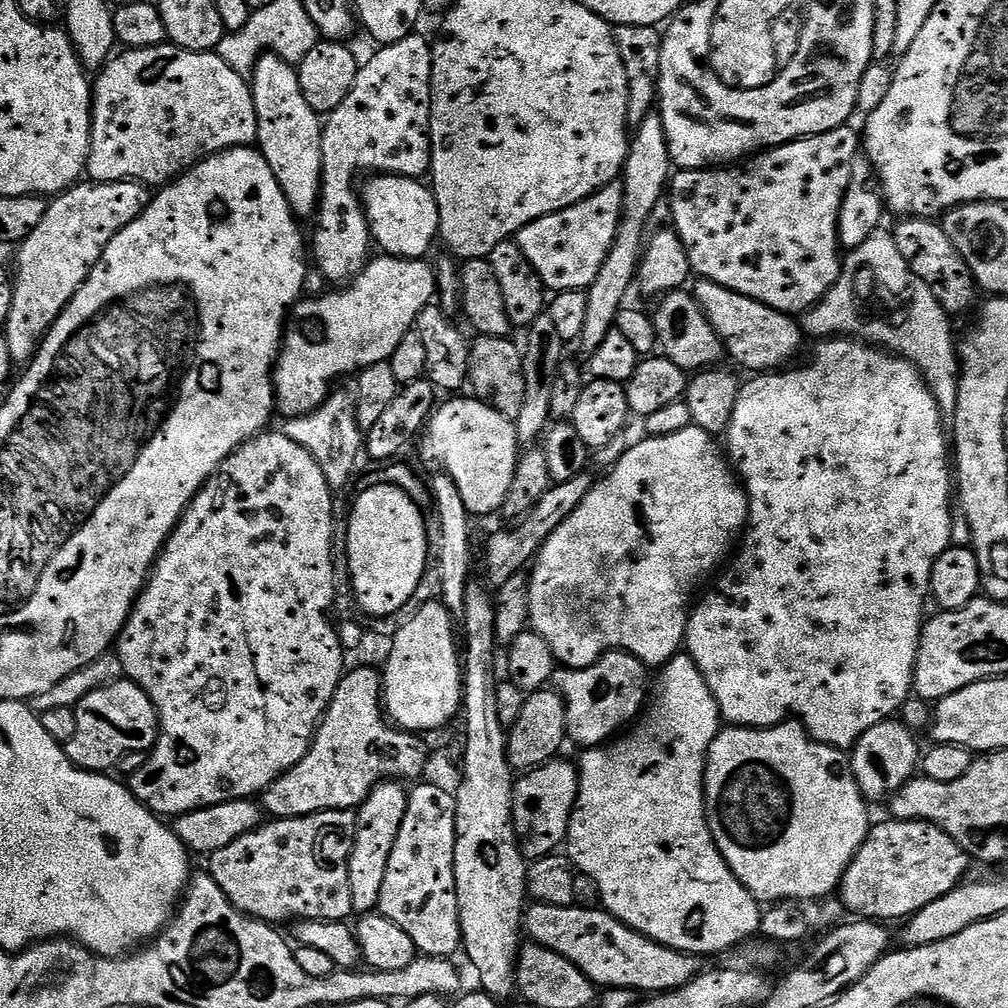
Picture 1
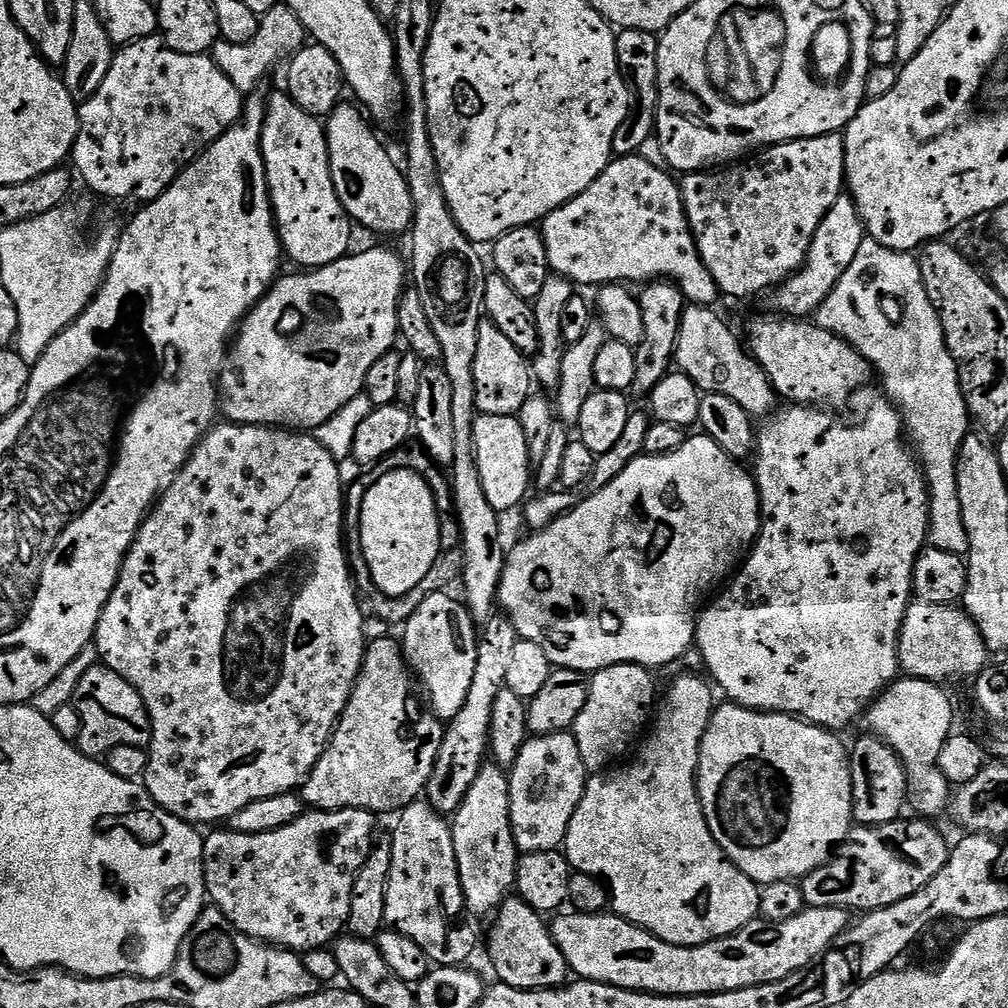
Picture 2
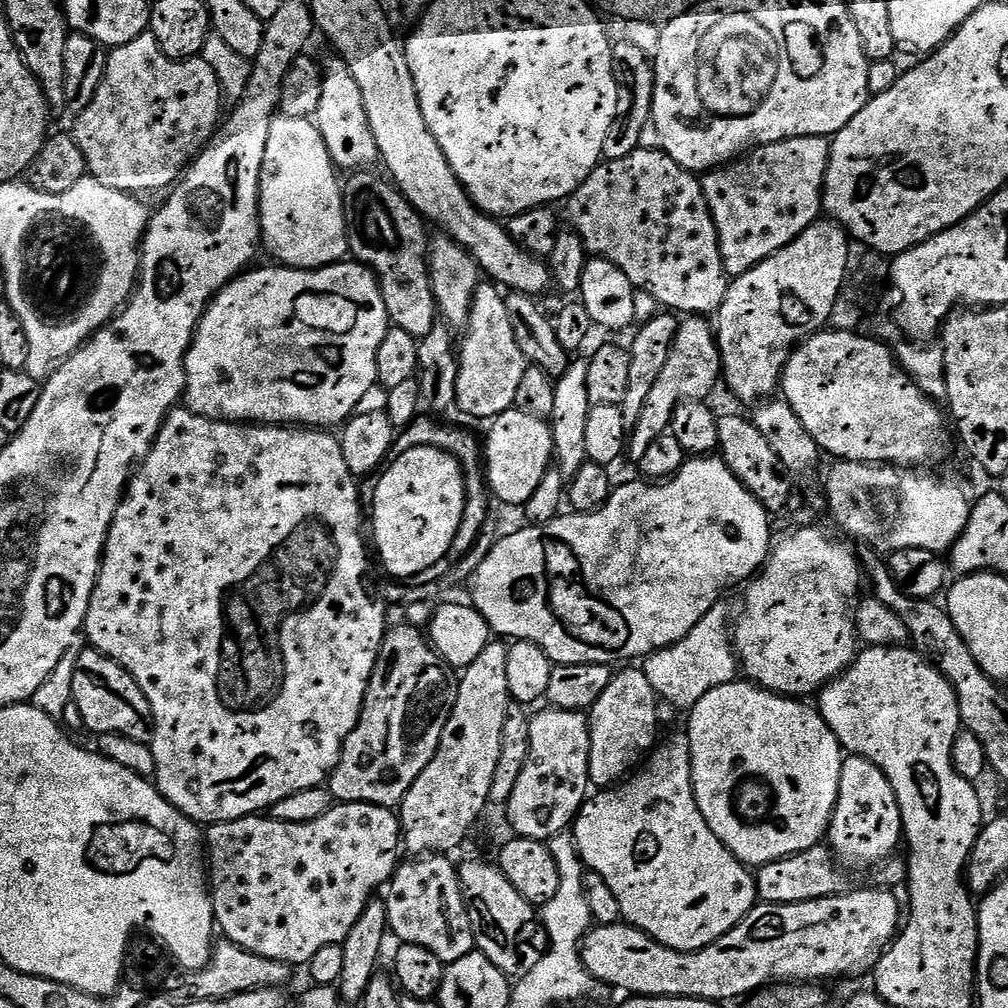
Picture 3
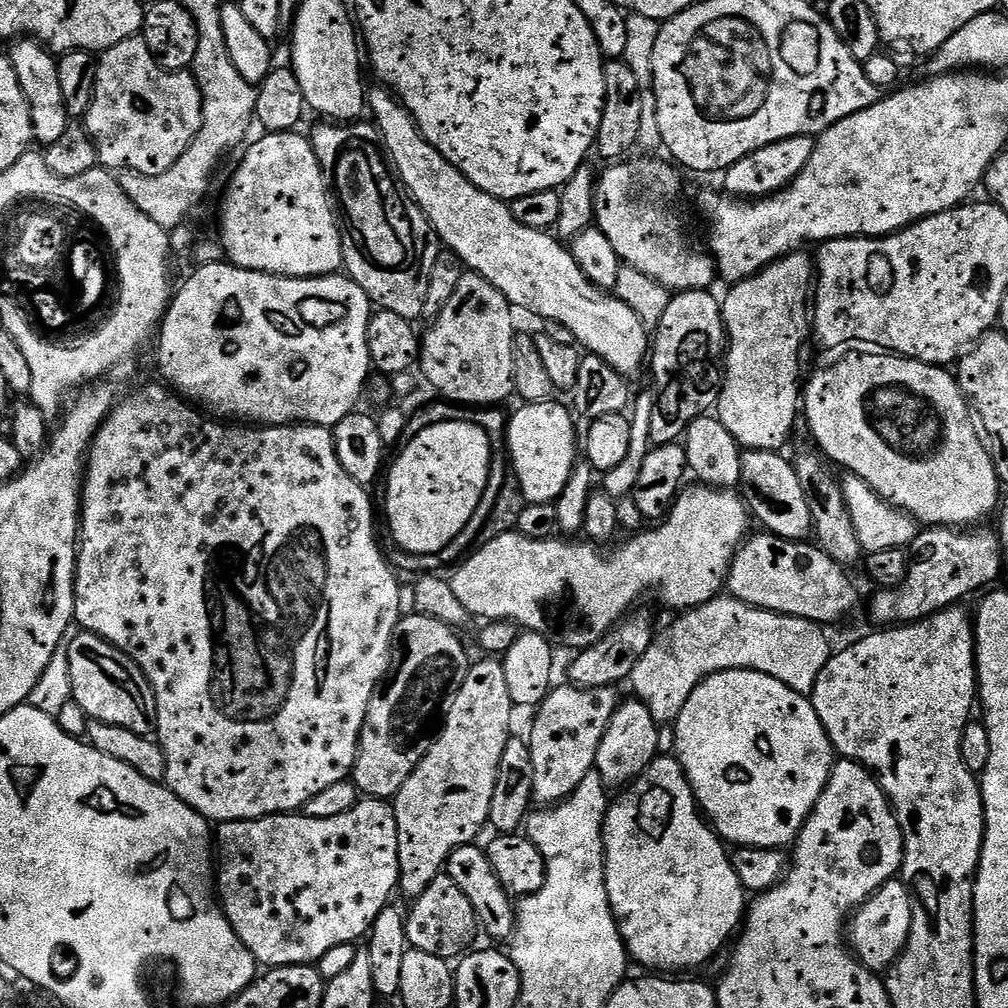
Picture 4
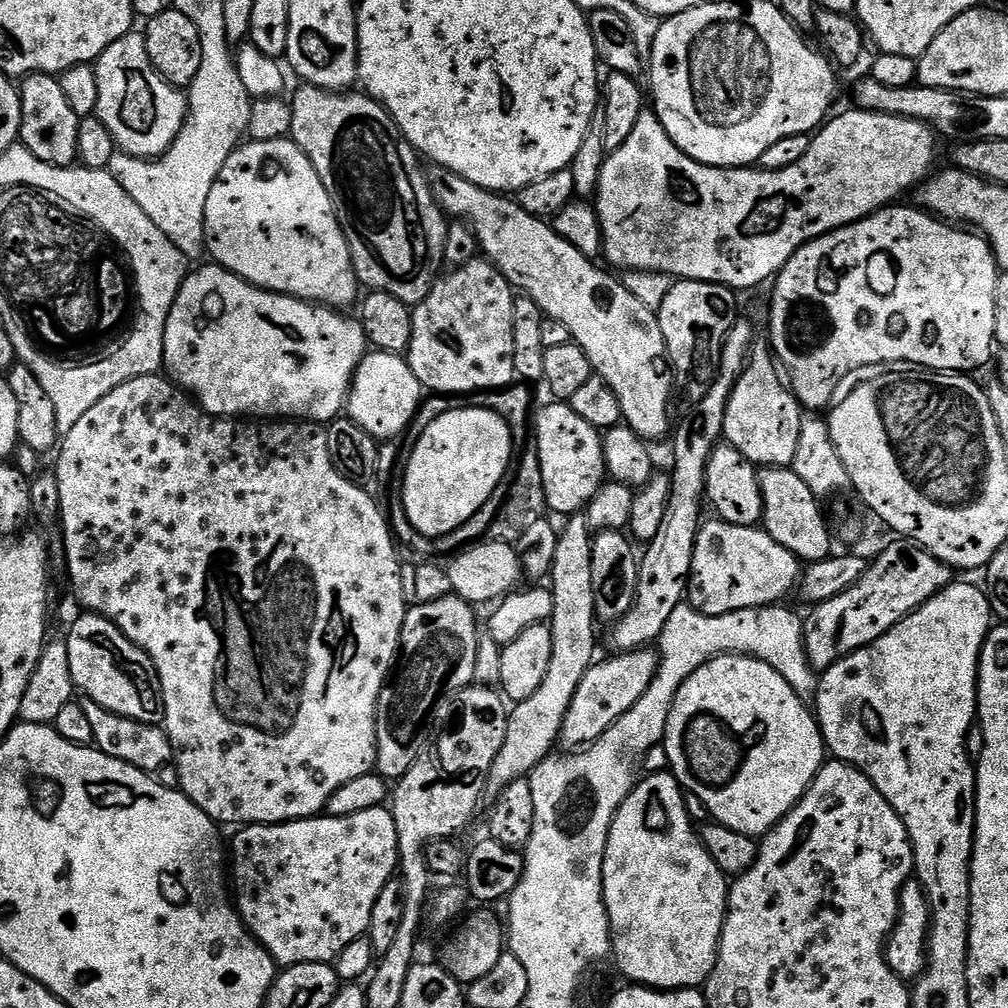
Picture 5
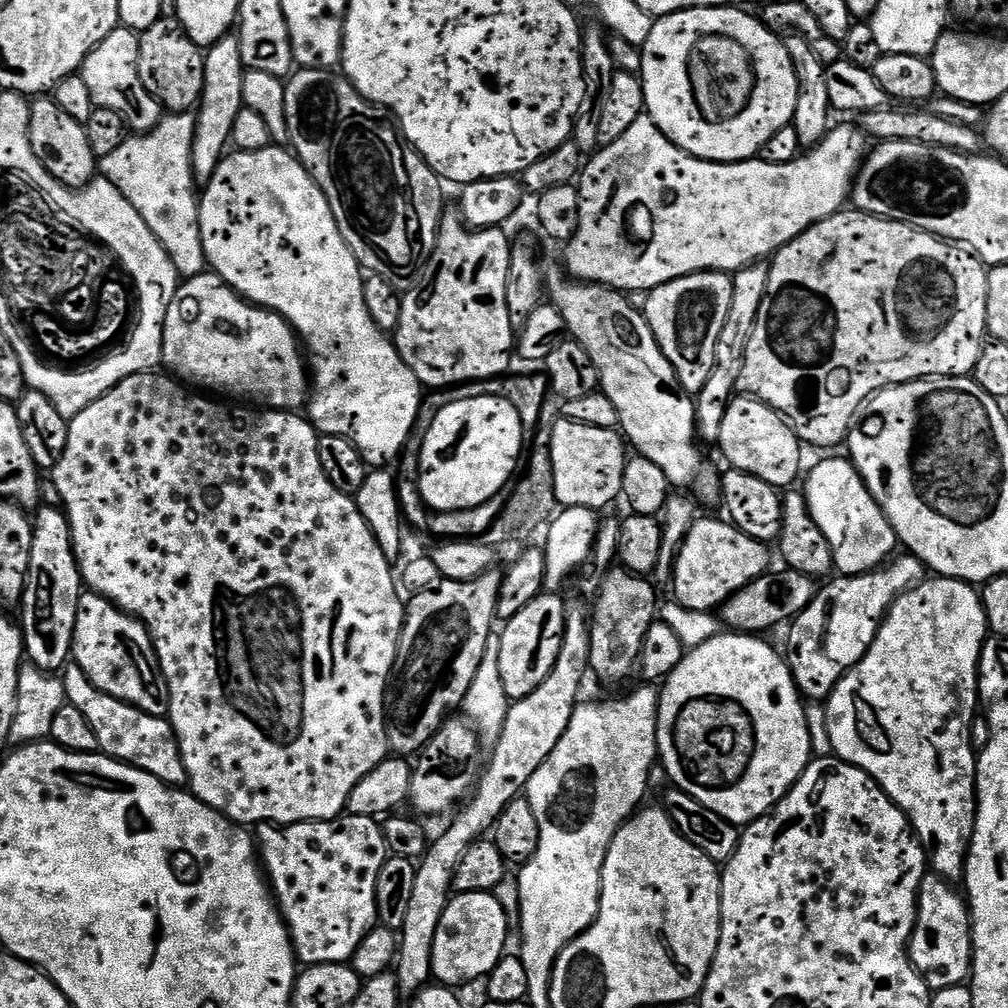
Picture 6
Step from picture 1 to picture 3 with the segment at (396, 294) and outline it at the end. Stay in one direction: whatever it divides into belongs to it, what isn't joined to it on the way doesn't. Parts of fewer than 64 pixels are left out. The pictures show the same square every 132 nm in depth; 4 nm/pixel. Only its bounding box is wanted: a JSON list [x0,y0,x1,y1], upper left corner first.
[183,262,390,430]

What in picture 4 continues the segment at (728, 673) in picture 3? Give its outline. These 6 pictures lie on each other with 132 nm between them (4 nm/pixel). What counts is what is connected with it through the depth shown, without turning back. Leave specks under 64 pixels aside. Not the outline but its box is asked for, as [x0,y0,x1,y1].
[630,594,834,726]

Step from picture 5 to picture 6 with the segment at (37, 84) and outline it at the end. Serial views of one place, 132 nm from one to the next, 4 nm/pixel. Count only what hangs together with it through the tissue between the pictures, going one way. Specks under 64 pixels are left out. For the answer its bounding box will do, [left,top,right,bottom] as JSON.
[30,98,98,189]

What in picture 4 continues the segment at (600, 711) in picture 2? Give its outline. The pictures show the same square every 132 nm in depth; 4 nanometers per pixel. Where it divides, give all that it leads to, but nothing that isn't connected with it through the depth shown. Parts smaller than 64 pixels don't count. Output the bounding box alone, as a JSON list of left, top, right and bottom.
[595,699,661,790]

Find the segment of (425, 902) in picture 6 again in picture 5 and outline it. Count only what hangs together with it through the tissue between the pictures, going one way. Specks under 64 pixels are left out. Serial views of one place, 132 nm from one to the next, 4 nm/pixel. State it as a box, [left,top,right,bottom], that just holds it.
[486,514,598,798]

